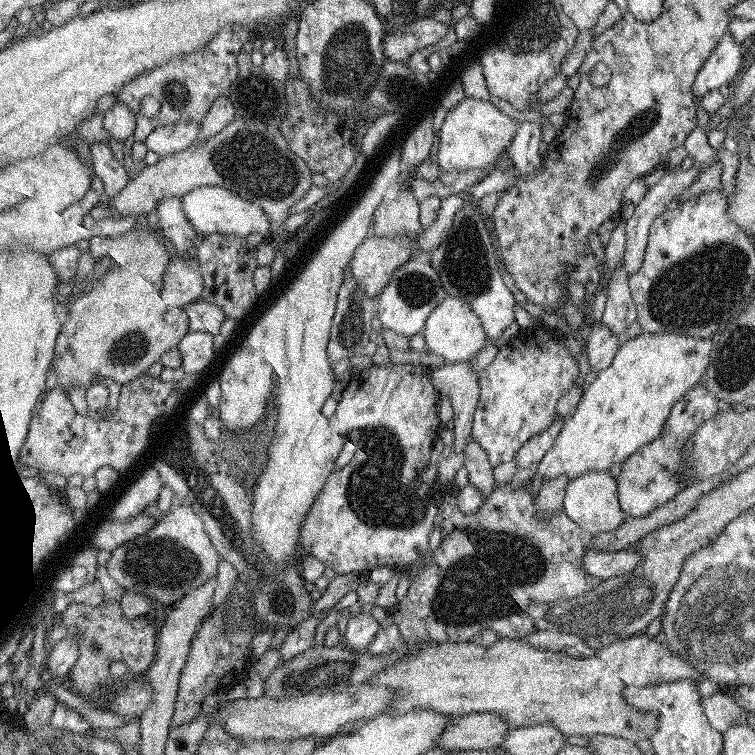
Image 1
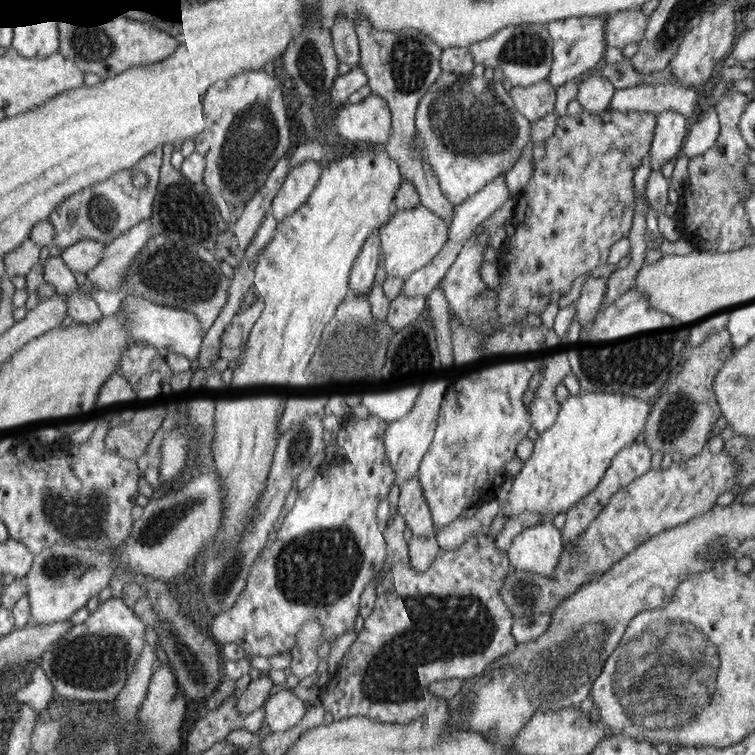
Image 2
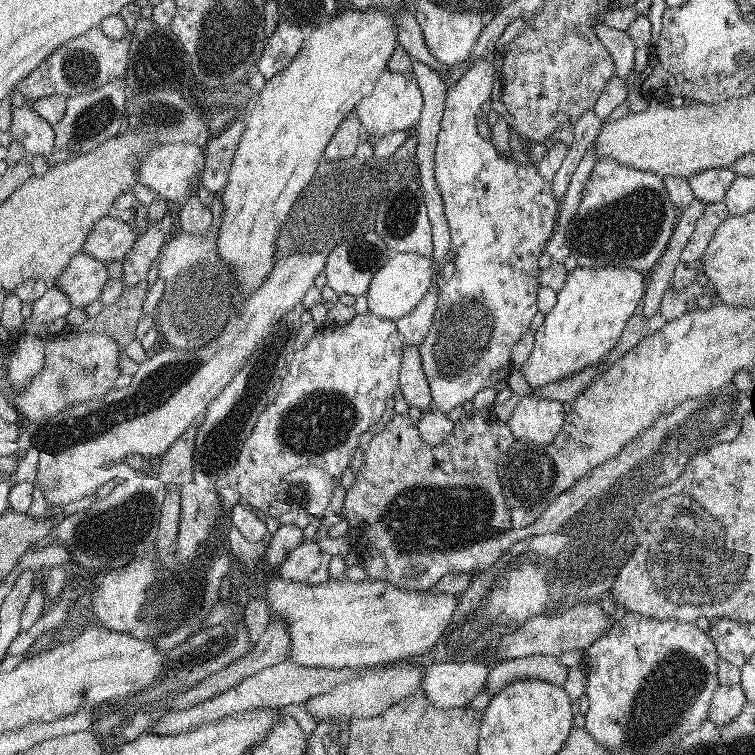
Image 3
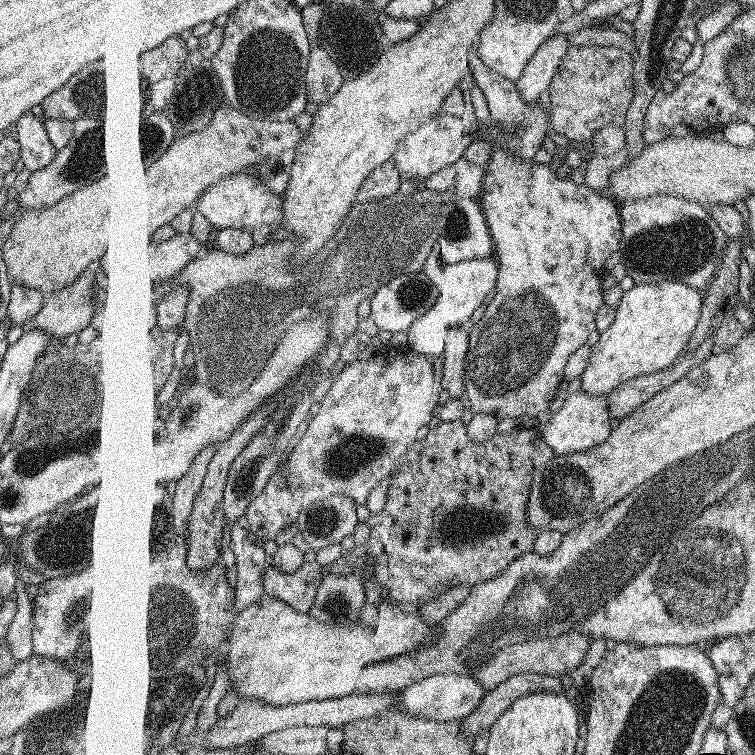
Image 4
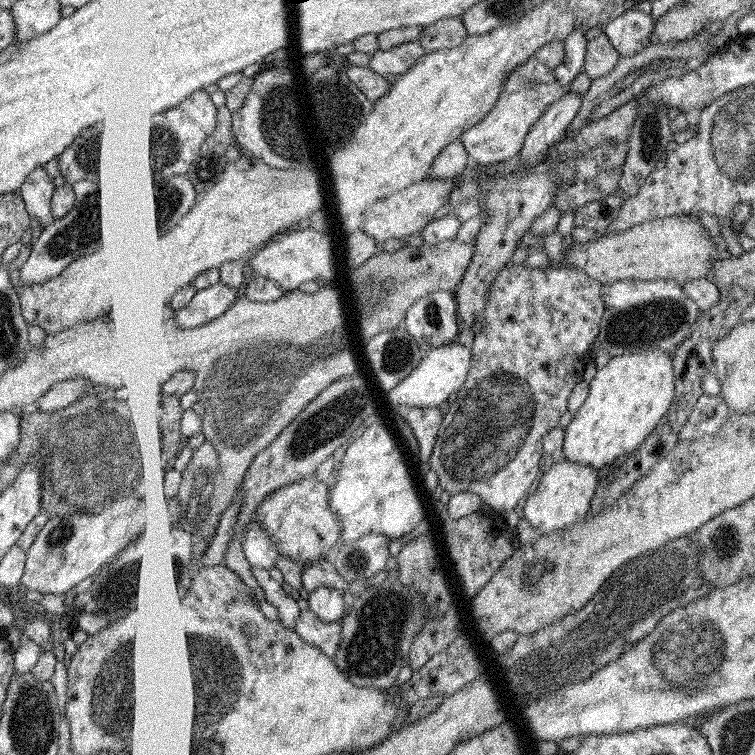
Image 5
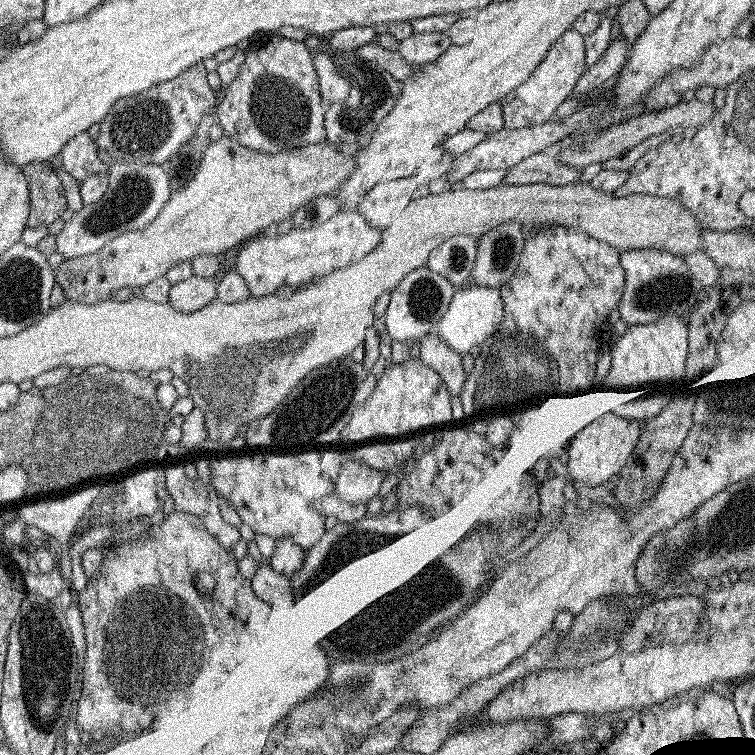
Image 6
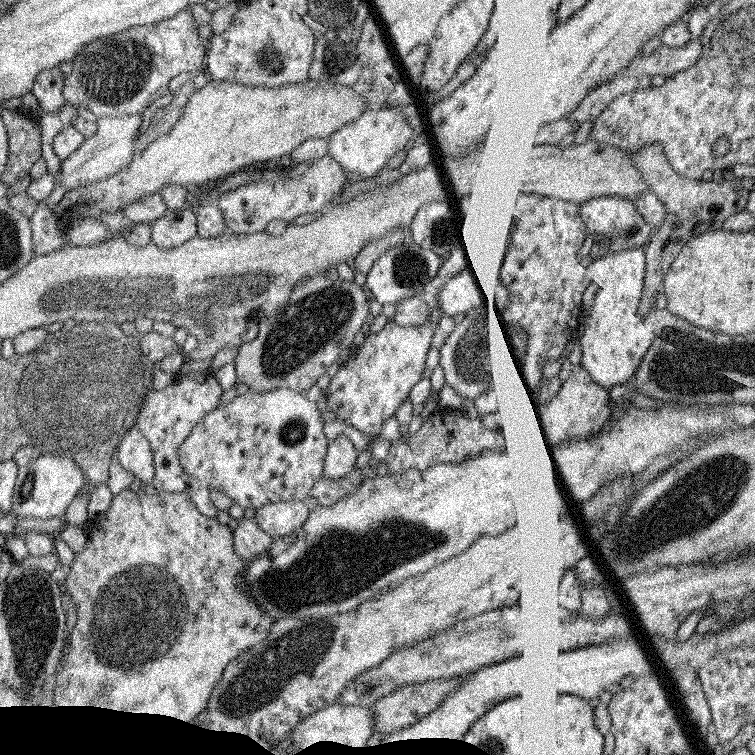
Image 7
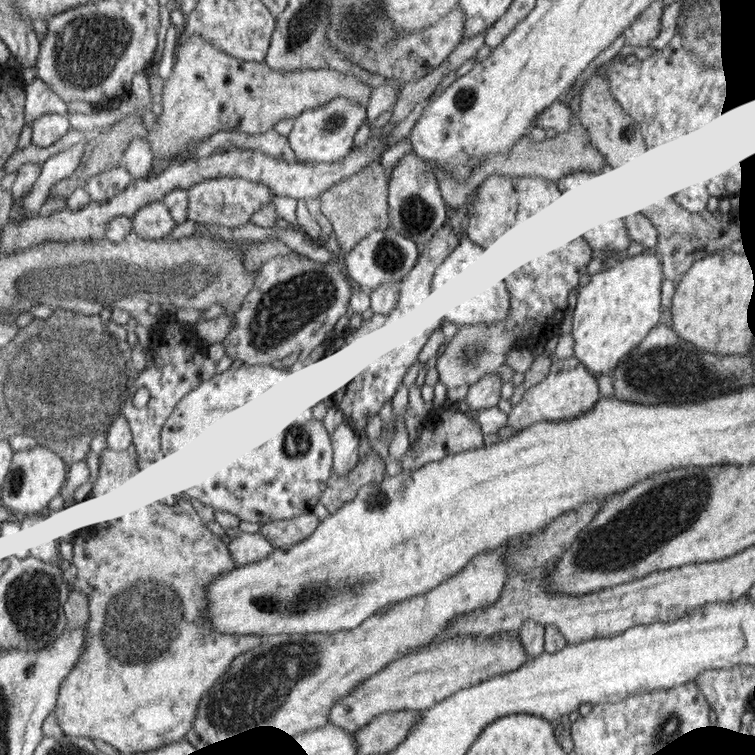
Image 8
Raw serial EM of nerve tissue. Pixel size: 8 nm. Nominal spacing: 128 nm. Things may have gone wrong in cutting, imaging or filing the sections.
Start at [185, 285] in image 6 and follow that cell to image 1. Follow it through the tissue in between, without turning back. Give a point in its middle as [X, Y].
[182, 285]

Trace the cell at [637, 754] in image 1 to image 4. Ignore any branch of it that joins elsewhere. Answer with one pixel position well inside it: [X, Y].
[495, 703]

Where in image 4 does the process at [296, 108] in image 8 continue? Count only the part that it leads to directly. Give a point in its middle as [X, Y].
[48, 249]

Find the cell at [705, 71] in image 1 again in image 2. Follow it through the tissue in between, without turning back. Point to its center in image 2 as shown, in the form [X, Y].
[671, 127]

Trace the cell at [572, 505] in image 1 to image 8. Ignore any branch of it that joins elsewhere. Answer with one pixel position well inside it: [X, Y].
[572, 389]

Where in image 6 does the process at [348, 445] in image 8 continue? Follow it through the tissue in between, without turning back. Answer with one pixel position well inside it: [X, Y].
[362, 481]

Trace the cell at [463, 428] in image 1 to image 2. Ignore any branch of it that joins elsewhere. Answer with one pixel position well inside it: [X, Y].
[406, 442]

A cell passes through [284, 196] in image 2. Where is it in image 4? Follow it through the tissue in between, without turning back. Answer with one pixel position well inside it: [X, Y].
[324, 79]

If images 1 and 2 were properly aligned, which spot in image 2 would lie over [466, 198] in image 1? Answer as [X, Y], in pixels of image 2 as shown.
[412, 304]

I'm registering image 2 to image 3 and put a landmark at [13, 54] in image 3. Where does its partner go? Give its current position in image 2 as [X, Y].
[41, 202]

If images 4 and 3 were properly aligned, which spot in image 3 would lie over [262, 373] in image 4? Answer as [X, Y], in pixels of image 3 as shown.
[229, 342]

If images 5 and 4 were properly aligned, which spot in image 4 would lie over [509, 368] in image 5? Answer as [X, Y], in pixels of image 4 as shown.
[541, 283]

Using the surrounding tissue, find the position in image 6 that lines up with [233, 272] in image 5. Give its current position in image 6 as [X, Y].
[207, 267]

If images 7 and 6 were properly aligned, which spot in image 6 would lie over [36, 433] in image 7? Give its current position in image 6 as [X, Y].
[50, 476]

